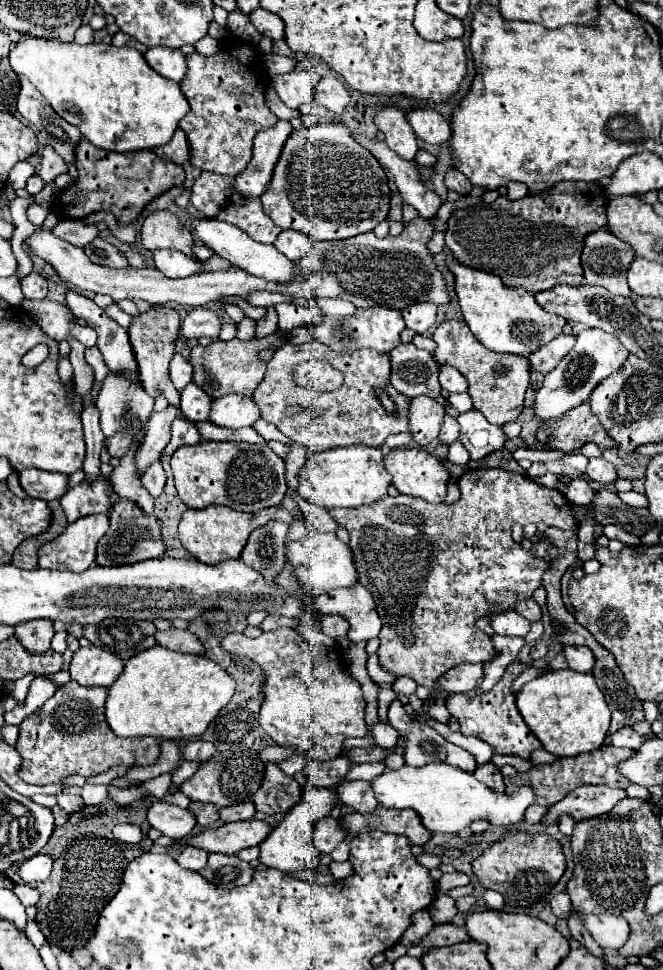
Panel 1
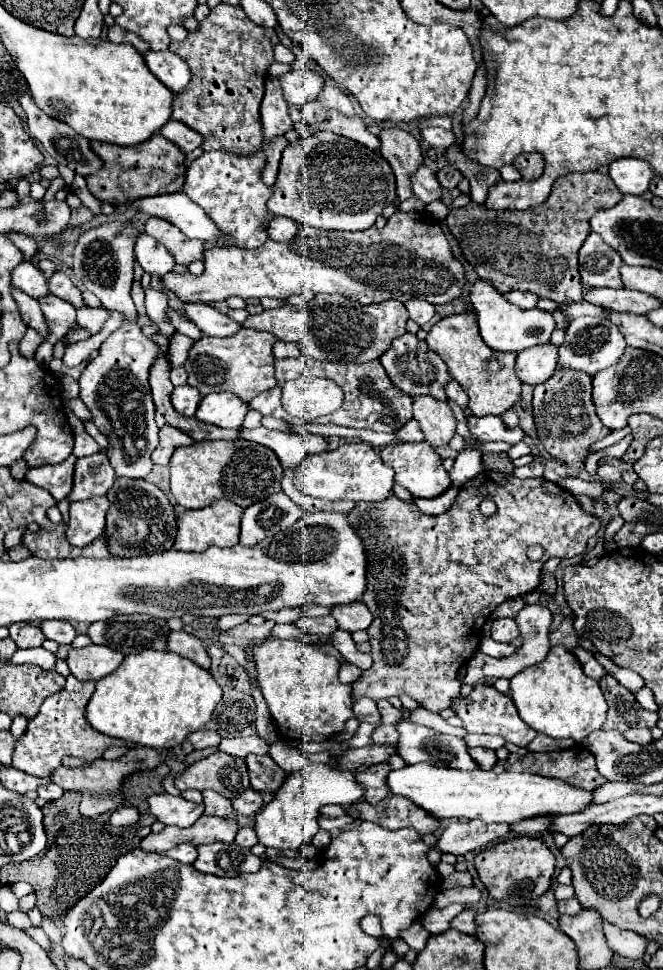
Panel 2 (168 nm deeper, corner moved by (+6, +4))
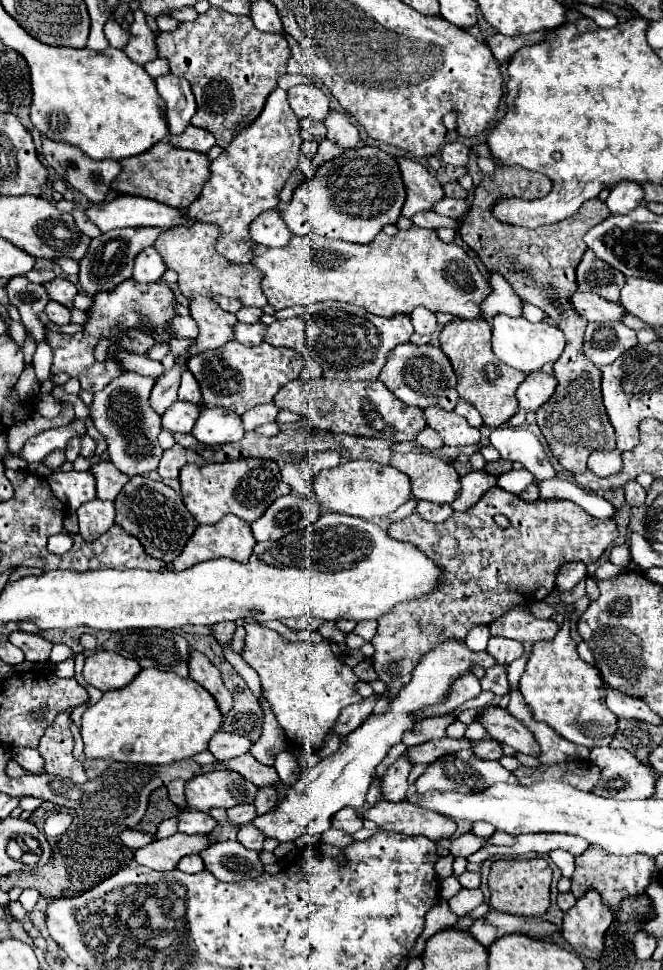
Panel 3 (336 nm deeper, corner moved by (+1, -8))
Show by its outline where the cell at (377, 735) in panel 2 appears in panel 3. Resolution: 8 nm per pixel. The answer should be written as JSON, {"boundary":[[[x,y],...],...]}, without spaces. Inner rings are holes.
{"boundary":[[[436,716],[436,718],[428,718],[418,722],[412,730],[404,732],[404,746],[416,746],[416,744],[424,744],[428,740],[434,738],[444,738],[446,736],[446,726],[452,722],[452,716]]]}

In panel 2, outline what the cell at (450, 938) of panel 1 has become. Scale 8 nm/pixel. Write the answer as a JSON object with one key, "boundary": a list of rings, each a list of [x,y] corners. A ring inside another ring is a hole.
{"boundary":[[[467,908],[465,912],[461,912],[453,922],[451,922],[451,928],[455,930],[461,930],[465,934],[475,934],[475,916],[477,916],[477,910],[475,908]]]}

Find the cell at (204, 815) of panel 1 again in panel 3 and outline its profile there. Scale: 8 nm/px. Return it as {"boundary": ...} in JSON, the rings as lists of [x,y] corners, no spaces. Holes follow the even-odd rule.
{"boundary":[[[242,804],[242,806],[232,806],[226,810],[226,816],[228,816],[228,822],[234,824],[234,826],[242,826],[242,824],[248,824],[256,818],[256,808],[254,804]]]}

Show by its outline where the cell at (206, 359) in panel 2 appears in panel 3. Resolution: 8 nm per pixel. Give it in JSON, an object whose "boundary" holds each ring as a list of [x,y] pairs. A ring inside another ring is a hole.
{"boundary":[[[226,342],[216,350],[206,350],[188,360],[188,370],[200,384],[202,404],[206,408],[224,406],[236,414],[244,414],[258,404],[268,404],[276,392],[290,380],[298,378],[306,360],[288,348],[274,348],[266,342],[258,346],[242,346],[238,342]]]}

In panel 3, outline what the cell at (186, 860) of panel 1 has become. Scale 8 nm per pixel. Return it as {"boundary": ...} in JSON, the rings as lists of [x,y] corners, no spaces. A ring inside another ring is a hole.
{"boundary":[[[192,854],[192,856],[184,856],[180,862],[178,862],[178,870],[182,872],[188,872],[188,874],[194,874],[194,872],[202,872],[204,870],[204,864],[202,864],[202,858]]]}

